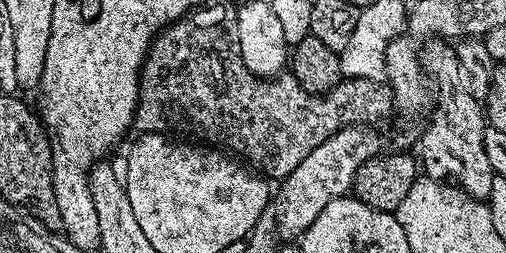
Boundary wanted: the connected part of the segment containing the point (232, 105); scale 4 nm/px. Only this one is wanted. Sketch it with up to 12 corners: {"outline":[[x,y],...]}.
{"outline":[[203,21],[149,44],[132,126],[277,181],[341,129],[359,87],[245,71]]}

